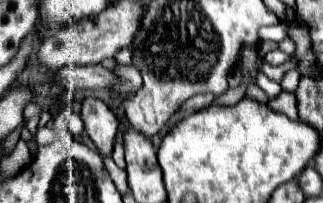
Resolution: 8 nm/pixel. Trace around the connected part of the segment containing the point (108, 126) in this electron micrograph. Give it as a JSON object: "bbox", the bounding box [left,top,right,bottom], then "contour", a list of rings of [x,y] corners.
{"bbox":[81,100,119,154],"contour":[[[83,100],[81,116],[89,138],[95,142],[99,154],[109,154],[115,142],[119,120],[103,100]]]}

